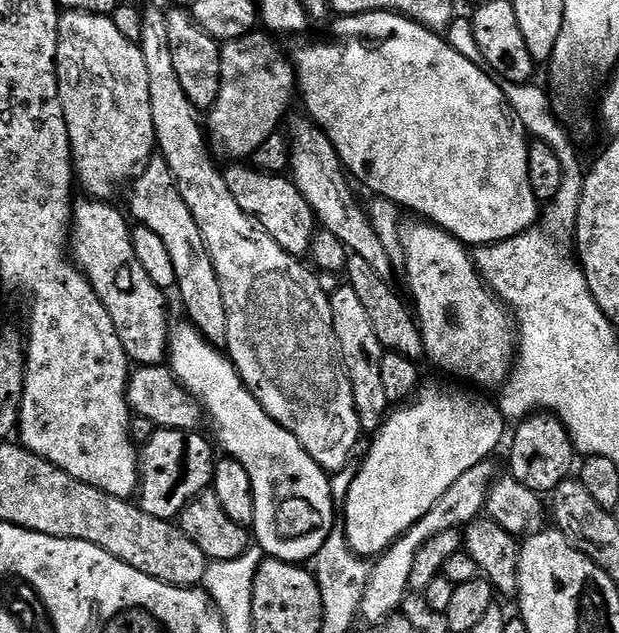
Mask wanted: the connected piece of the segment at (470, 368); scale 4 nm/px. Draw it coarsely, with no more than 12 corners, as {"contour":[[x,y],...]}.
{"contour":[[428,221],[403,260],[428,362],[500,388],[515,320]]}

